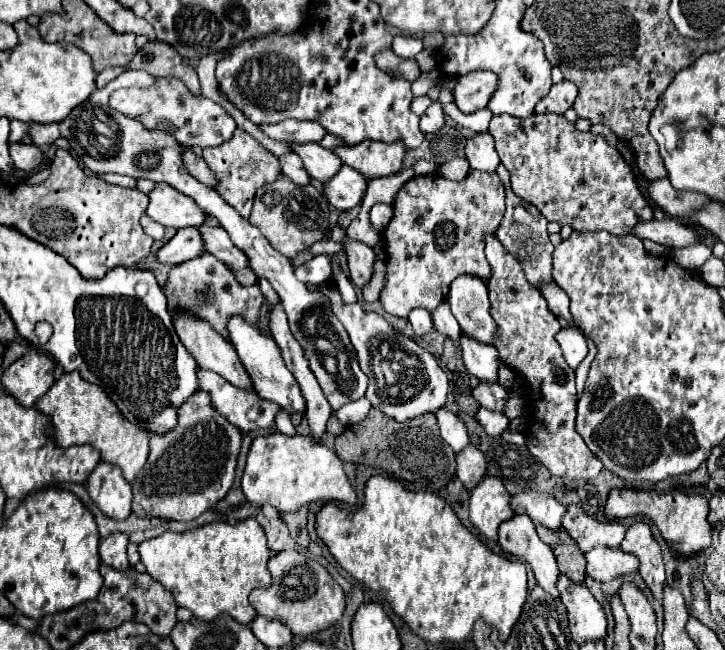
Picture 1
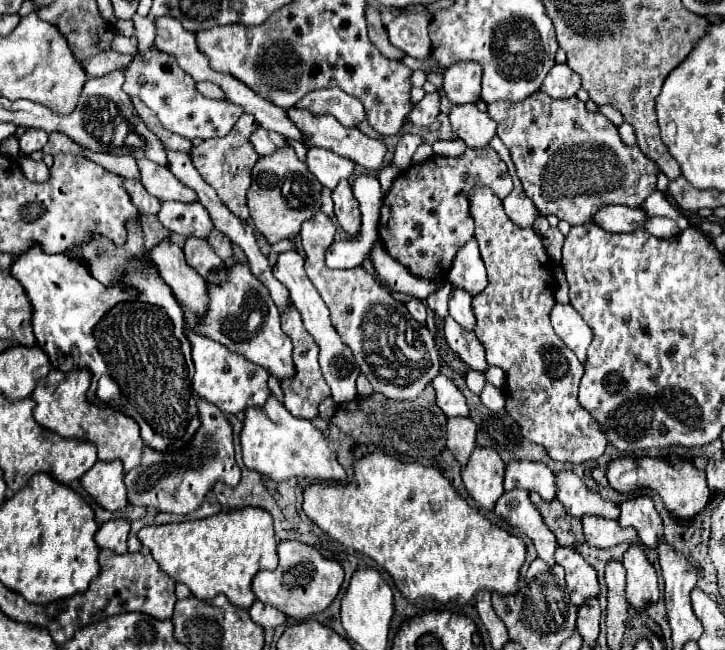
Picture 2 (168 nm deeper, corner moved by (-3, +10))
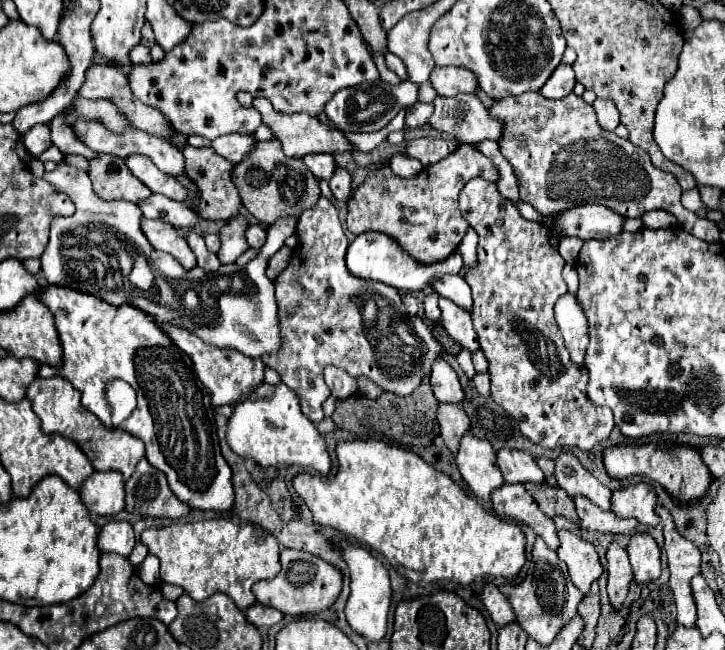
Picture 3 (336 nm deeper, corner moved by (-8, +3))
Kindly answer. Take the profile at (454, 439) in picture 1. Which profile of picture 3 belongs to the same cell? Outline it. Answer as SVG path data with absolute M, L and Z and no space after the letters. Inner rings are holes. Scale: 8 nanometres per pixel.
M440 355L440 359L436 359L436 365L432 367L432 389L438 401L442 403L462 403L464 399L464 391L460 387L458 375L456 371L446 363L444 355Z

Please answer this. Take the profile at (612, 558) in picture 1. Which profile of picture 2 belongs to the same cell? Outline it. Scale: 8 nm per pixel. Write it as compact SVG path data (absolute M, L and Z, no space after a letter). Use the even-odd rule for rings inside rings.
M583 516L581 522L583 522L585 542L599 550L607 550L623 542L633 544L633 540L637 540L637 532L633 528L621 528L619 522L615 520L605 520L599 516Z

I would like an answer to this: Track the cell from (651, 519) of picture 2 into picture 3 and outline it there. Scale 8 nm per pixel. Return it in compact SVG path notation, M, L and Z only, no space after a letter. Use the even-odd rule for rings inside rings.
M636 483L612 493L612 511L620 517L636 517L640 523L656 525L656 493L650 483Z

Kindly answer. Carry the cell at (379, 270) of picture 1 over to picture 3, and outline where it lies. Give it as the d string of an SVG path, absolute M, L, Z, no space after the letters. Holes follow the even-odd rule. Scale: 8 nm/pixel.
M440 297L438 307L440 307L440 311L442 311L440 323L442 323L442 327L446 329L446 333L448 333L454 341L458 341L464 349L468 349L468 351L474 353L474 351L480 347L480 343L478 343L478 335L476 335L476 331L474 331L474 327L472 327L470 313L464 311L462 307L456 307L456 303L452 303L452 301L446 299L446 297Z

